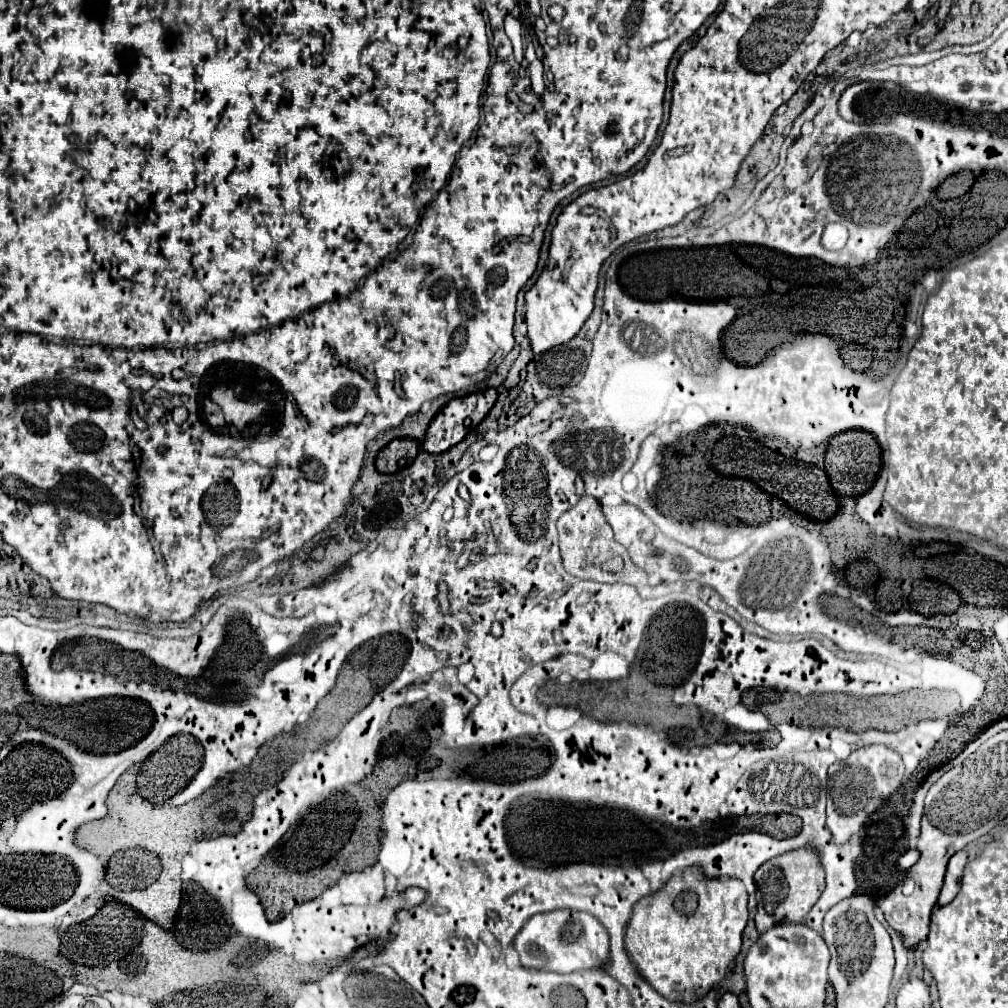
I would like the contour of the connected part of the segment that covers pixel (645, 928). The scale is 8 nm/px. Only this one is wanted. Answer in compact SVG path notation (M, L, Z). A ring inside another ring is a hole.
M689 867L689 869L685 869L685 871L673 873L673 877L671 877L657 893L647 895L647 897L643 897L641 901L635 903L633 915L631 915L629 925L627 925L625 949L627 949L627 953L631 955L631 959L635 961L637 971L651 983L651 987L653 987L657 993L663 993L669 1001L687 1001L687 1003L693 1003L701 993L709 991L709 989L715 985L715 981L721 981L721 979L725 977L725 973L729 971L735 955L739 955L739 951L741 951L741 933L743 933L745 925L747 925L747 891L745 891L743 883L741 883L739 879L725 879L725 881L721 881L721 879L709 879L709 877L705 877L697 867Z

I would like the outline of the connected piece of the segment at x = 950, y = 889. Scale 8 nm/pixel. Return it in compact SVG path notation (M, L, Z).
M959 851L951 857L949 865L947 865L947 873L945 873L945 883L941 887L937 905L944 906L951 903L951 899L957 895L959 885L961 885L961 875L963 875L963 867L967 863L967 853Z

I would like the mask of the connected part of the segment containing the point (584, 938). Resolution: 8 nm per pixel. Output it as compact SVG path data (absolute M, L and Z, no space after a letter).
M549 911L533 915L519 935L515 937L515 949L523 967L573 973L581 969L601 969L609 961L609 935L607 929L589 913L583 911Z

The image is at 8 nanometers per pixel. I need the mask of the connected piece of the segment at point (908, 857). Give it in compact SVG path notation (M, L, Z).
M907 849L899 859L897 859L897 869L899 871L907 871L909 867L913 867L913 863L917 863L917 849Z

